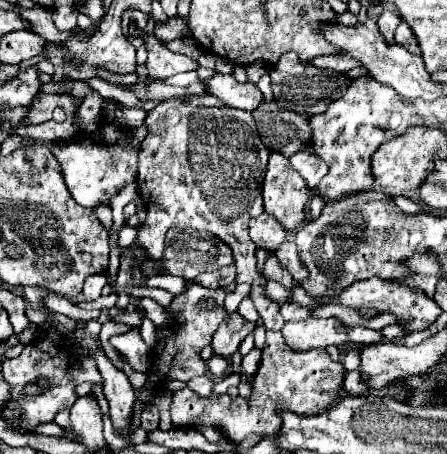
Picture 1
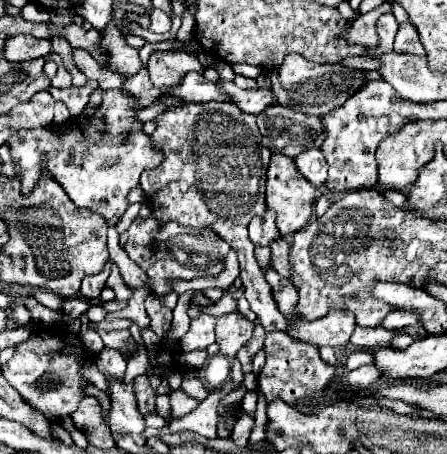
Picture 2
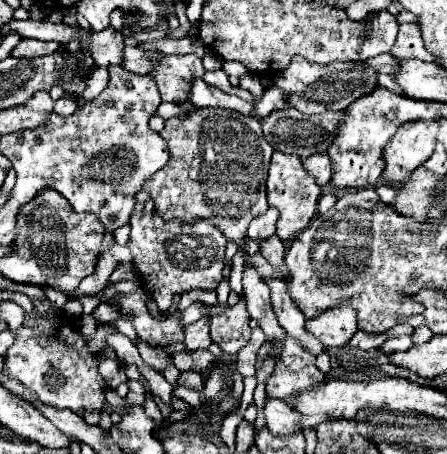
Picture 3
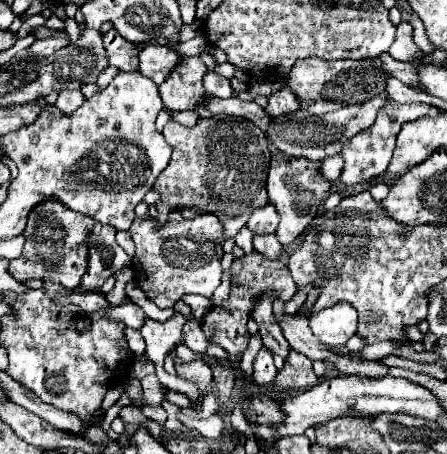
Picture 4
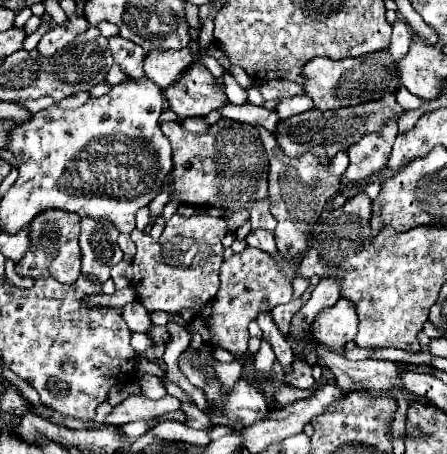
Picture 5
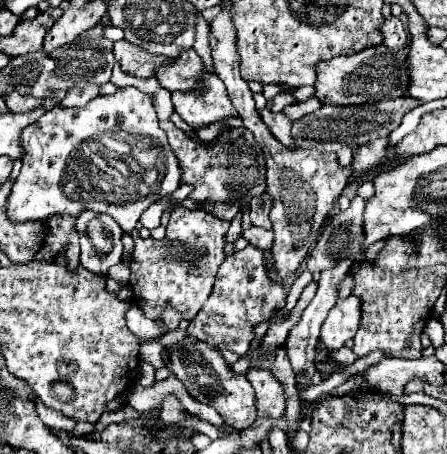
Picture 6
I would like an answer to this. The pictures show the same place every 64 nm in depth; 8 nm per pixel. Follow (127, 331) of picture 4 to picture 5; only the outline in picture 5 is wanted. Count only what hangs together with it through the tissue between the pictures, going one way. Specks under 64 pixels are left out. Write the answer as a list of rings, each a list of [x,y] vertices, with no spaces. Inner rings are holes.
[[[133,332],[130,344],[138,353],[142,353],[150,347],[150,339],[147,334]]]

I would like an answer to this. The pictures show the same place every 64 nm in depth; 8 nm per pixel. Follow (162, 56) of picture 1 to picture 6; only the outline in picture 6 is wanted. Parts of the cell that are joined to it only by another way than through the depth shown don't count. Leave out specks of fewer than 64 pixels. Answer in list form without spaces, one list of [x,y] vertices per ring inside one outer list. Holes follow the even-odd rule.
[[[206,74],[202,84],[204,84],[202,94],[198,92],[172,94],[174,110],[182,116],[186,124],[190,124],[192,128],[204,128],[214,122],[220,122],[222,118],[238,116],[236,108],[228,98],[226,86],[220,82],[216,74]]]

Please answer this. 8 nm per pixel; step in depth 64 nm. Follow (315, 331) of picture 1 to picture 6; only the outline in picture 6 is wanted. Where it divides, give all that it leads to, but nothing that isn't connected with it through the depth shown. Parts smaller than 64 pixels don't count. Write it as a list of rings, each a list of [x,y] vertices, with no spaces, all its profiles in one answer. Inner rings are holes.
[[[350,296],[348,300],[338,300],[328,312],[328,318],[322,324],[320,340],[326,348],[342,348],[346,340],[354,338],[362,318],[362,300]]]

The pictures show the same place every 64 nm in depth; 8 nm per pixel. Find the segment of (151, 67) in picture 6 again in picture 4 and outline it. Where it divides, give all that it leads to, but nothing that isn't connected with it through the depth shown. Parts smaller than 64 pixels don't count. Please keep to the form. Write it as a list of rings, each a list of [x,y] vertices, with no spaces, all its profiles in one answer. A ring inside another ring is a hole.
[[[114,28],[102,36],[104,38],[104,46],[108,52],[108,62],[124,72],[136,72],[138,70],[138,48],[124,40]]]

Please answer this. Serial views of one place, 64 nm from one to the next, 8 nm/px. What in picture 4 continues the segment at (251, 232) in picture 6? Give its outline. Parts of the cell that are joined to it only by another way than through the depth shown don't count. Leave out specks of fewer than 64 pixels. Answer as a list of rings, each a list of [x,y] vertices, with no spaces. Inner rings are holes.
[[[274,234],[254,236],[252,246],[254,246],[254,250],[256,250],[256,252],[260,252],[260,254],[264,254],[264,256],[272,258],[272,260],[276,260],[276,258],[280,256],[280,252],[282,252],[282,246],[280,246],[280,242],[276,240],[276,236],[274,236]]]

